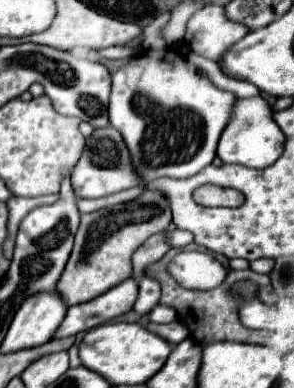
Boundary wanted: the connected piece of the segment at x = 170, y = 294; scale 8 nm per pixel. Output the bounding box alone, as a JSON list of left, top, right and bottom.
[144,243,278,345]

